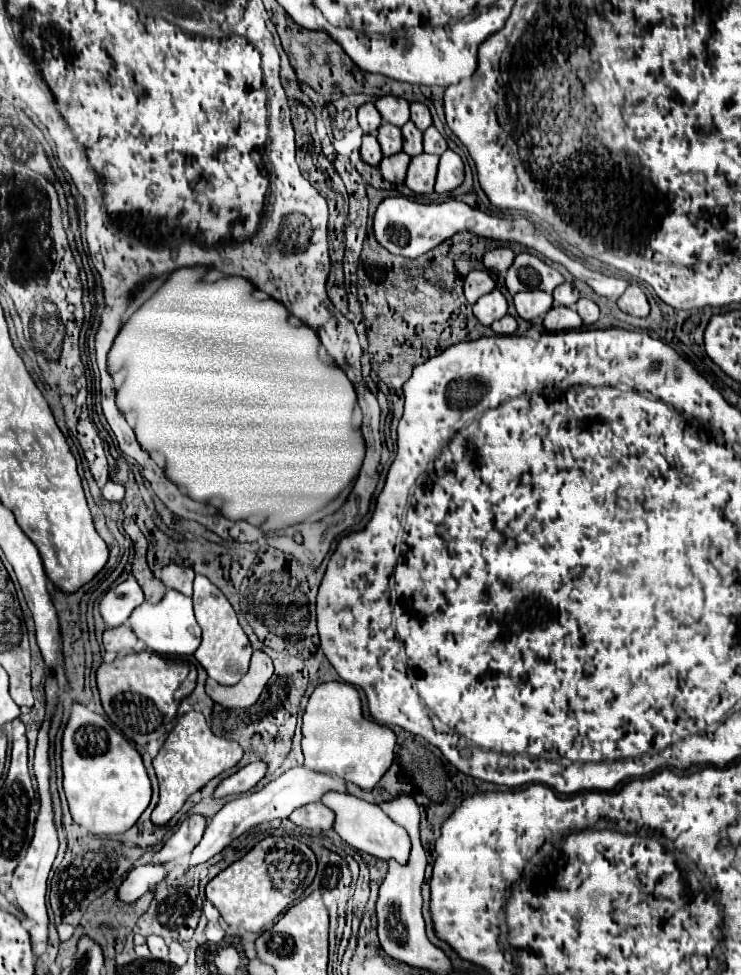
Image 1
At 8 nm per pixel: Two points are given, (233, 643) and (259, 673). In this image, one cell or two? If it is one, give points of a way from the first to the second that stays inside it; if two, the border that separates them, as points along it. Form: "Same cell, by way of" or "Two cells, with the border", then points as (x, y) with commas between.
Two cells, with the border (209, 678), (214, 679), (221, 685), (235, 685), (235, 683), (241, 681), (250, 669), (251, 657), (254, 651)

